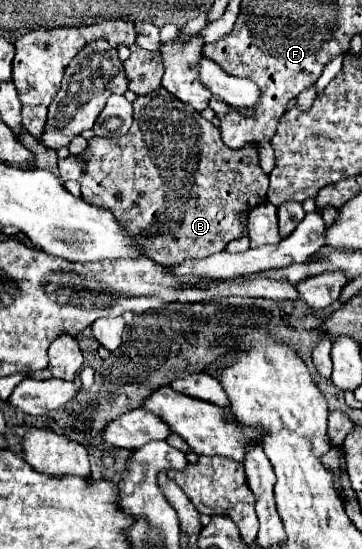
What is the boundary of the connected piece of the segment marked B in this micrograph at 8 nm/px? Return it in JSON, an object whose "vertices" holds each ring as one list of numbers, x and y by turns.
{"vertices":[[159,88,151,94,145,94,145,96,137,96,135,102,133,102,133,108,135,108,135,118,133,118,133,126,131,130,123,136,123,138,91,138,87,140,87,148,83,150,83,158,87,162,87,172,83,174,81,172,81,160,79,156,73,156,69,154,67,158,59,158,59,178,63,182,67,180,77,180,81,184,81,196,87,200,87,202,93,202,95,206,105,206,109,210,115,210,115,214,119,218,125,218,125,222,129,222,129,228,131,230,141,230,141,234,145,234,149,246,153,246,153,250,163,250,167,254,171,254,171,260,173,262,181,262,185,258,205,258,209,254,215,254,221,252,227,242,235,240,241,236,243,228,237,220,237,216,241,212,249,212,253,210,257,204,263,204,265,202,265,192,267,192,267,186,269,186,269,176,259,168,259,158,257,158,257,142,251,142,251,144,245,144,243,148,229,148,223,140,221,140,221,132,217,126,213,126,209,120,205,120,197,110,193,110,191,106,187,106,185,102,179,102,179,98,175,98,173,94,169,94,165,88]]}

